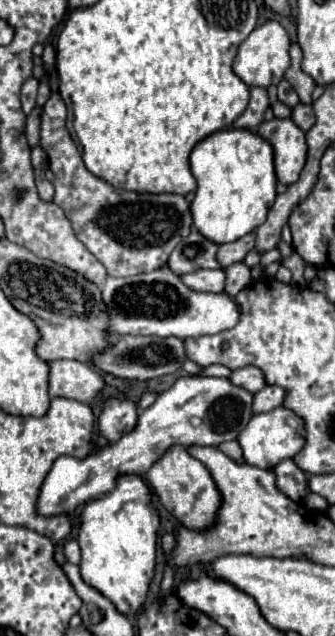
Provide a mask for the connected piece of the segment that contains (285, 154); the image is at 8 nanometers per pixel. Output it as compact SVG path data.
M270 120L262 122L258 134L272 146L274 150L274 168L276 178L282 184L294 184L306 164L306 136L298 126L290 120Z

